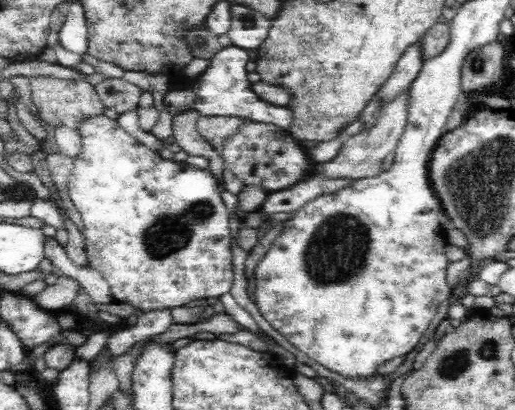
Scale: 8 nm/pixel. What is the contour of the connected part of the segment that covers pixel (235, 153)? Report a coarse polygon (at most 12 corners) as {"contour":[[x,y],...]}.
{"contour":[[238,119],[219,151],[246,186],[273,192],[311,163],[287,129]]}

